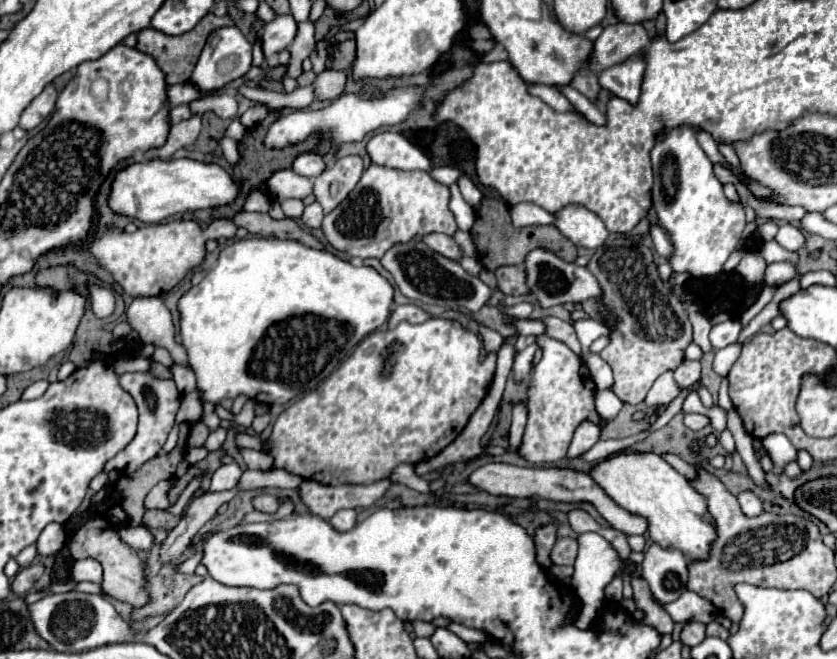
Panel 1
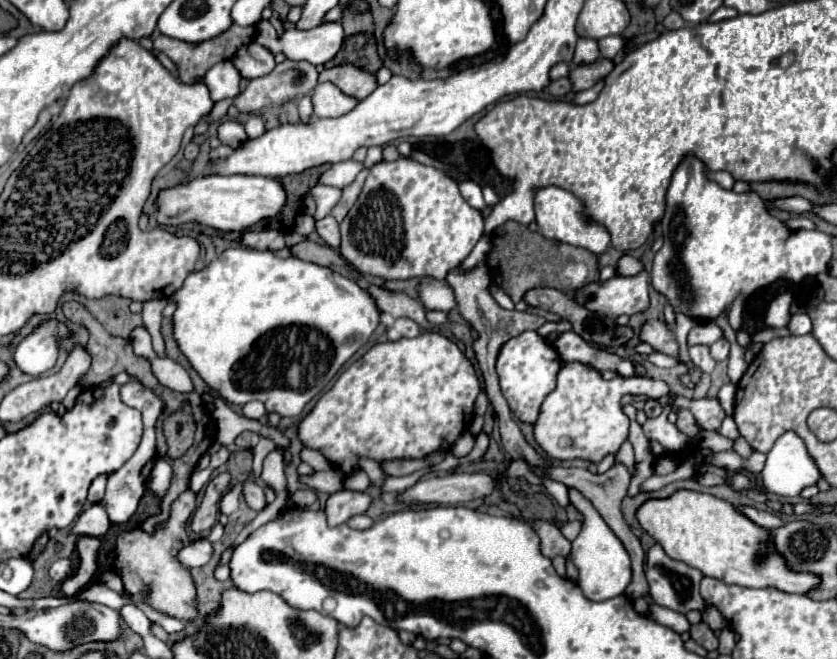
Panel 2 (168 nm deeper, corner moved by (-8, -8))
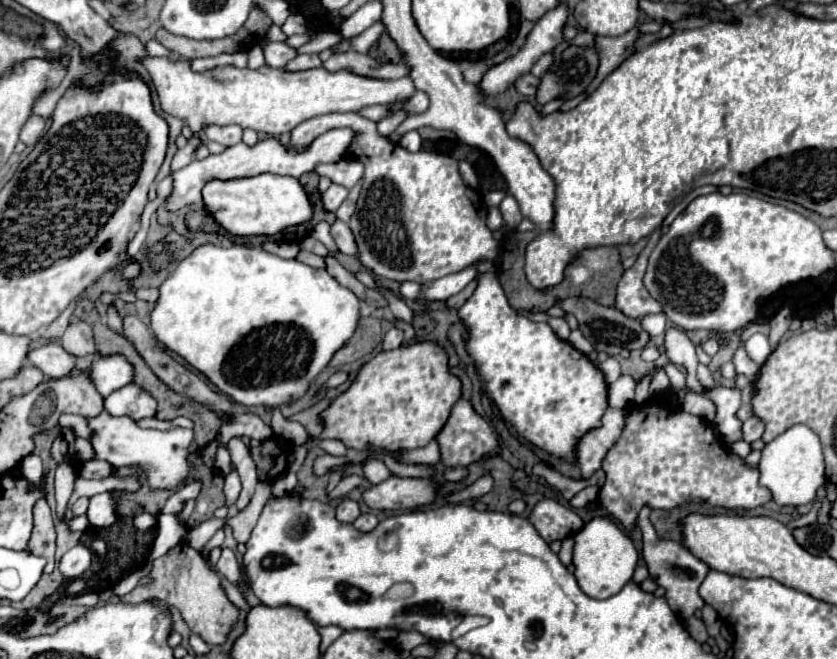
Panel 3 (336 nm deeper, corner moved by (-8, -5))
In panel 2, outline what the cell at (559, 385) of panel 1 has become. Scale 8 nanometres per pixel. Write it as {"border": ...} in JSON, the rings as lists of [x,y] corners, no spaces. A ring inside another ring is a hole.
{"border":[[[563,363],[557,375],[557,389],[543,401],[541,415],[535,423],[535,439],[553,459],[587,459],[601,463],[605,455],[619,451],[629,435],[629,417],[621,411],[621,395],[643,393],[651,399],[661,399],[669,393],[669,385],[649,377],[615,377],[605,381],[599,371],[583,363]]]}

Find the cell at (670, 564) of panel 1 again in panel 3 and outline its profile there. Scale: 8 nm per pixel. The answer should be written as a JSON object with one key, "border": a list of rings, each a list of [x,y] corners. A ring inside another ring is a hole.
{"border":[[[647,504],[641,508],[637,520],[639,520],[641,532],[643,532],[643,560],[645,560],[645,564],[649,568],[649,576],[655,578],[657,586],[665,588],[665,600],[671,606],[671,610],[675,610],[675,614],[679,618],[683,618],[683,620],[691,618],[695,610],[701,610],[705,606],[705,602],[697,594],[697,588],[705,580],[709,566],[703,564],[701,560],[697,560],[679,542],[673,542],[673,540],[667,540],[667,538],[659,538],[655,528],[649,522],[649,508],[647,508]]]}

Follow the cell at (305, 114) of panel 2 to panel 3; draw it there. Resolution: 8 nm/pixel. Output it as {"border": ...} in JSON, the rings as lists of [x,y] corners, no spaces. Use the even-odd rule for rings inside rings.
{"border":[[[357,112],[323,114],[301,122],[291,132],[291,146],[301,148],[323,134],[323,130],[347,126],[357,132],[345,153],[347,159],[361,160],[365,166],[363,192],[349,228],[357,242],[357,258],[379,278],[397,282],[429,282],[459,272],[483,258],[493,260],[499,242],[493,240],[485,224],[487,206],[481,196],[463,184],[457,160],[435,152],[407,152],[399,144],[377,134],[375,122]]]}

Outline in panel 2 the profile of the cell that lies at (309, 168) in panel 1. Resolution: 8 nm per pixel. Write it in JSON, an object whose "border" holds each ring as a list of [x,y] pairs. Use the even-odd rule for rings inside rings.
{"border":[[[353,159],[341,161],[341,163],[331,165],[331,167],[321,175],[319,181],[321,181],[323,185],[331,185],[331,187],[343,189],[343,187],[351,185],[351,181],[355,181],[355,177],[359,175],[361,169],[363,169],[363,163],[359,163],[359,161],[353,161]]]}

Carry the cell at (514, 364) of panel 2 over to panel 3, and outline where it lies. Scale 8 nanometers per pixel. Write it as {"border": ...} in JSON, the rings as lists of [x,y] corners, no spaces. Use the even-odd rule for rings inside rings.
{"border":[[[485,272],[477,278],[477,288],[459,308],[459,316],[469,334],[467,348],[475,368],[503,418],[535,446],[553,456],[573,460],[575,442],[587,430],[599,426],[599,418],[607,408],[603,374],[585,354],[559,340],[549,324],[517,316],[495,272]]]}

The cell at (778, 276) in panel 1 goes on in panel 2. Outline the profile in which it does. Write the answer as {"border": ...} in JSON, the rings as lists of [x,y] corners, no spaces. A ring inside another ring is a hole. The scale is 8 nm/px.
{"border":[[[781,291],[781,293],[771,301],[771,305],[769,305],[765,325],[767,325],[769,329],[783,329],[783,327],[787,327],[787,323],[791,321],[791,303],[793,303],[791,293]]]}

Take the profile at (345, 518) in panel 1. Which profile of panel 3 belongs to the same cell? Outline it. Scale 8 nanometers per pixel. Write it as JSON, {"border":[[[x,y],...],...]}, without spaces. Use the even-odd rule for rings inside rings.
{"border":[[[361,514],[355,522],[353,522],[353,526],[357,528],[357,530],[363,530],[363,532],[371,532],[375,526],[377,526],[377,516],[375,514]]]}

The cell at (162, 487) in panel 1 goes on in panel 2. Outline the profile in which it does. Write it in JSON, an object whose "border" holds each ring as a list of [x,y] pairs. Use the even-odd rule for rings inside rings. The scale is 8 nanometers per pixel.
{"border":[[[189,489],[173,503],[171,519],[167,523],[163,523],[161,527],[157,527],[155,533],[149,535],[141,529],[135,529],[135,531],[121,533],[117,537],[115,567],[117,567],[117,575],[123,579],[125,591],[131,595],[137,595],[143,589],[149,589],[151,595],[145,601],[151,607],[155,607],[157,611],[161,611],[169,617],[177,617],[181,621],[191,621],[197,617],[195,581],[193,581],[189,569],[177,559],[177,553],[185,547],[185,541],[187,541],[187,545],[191,543],[185,527],[193,515],[193,511],[195,511],[195,493]]]}

